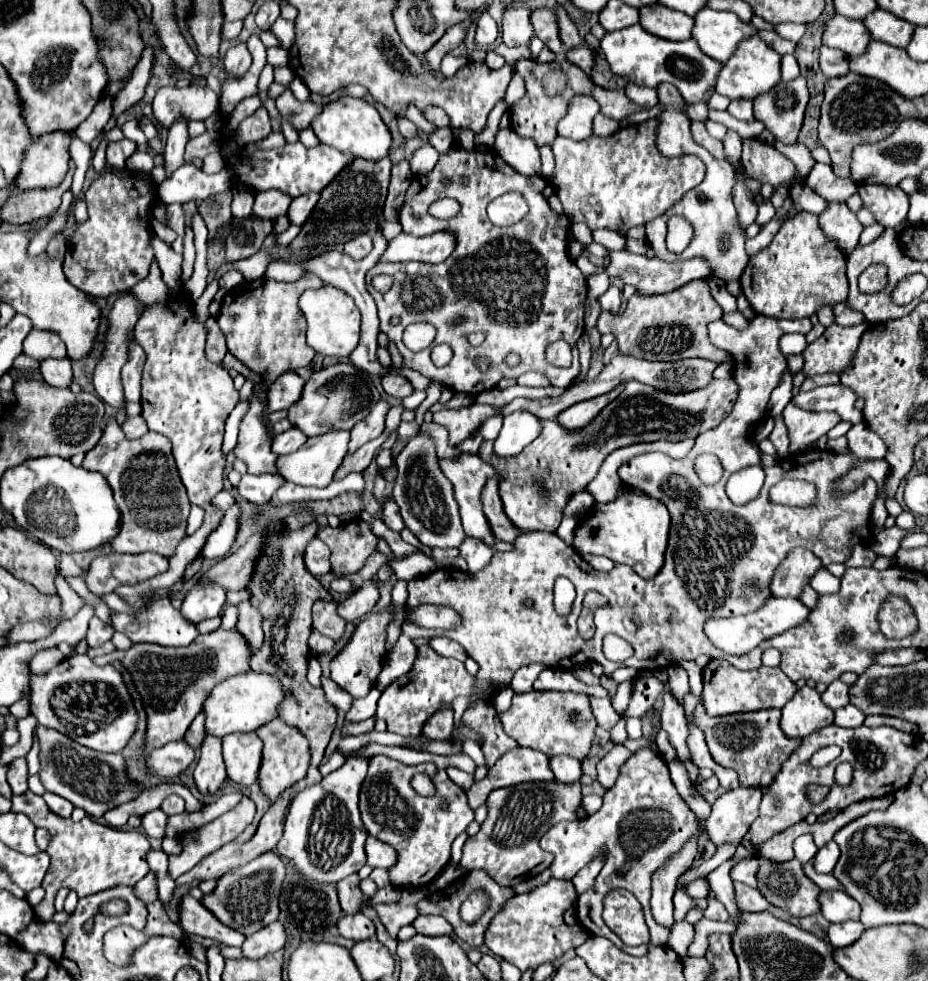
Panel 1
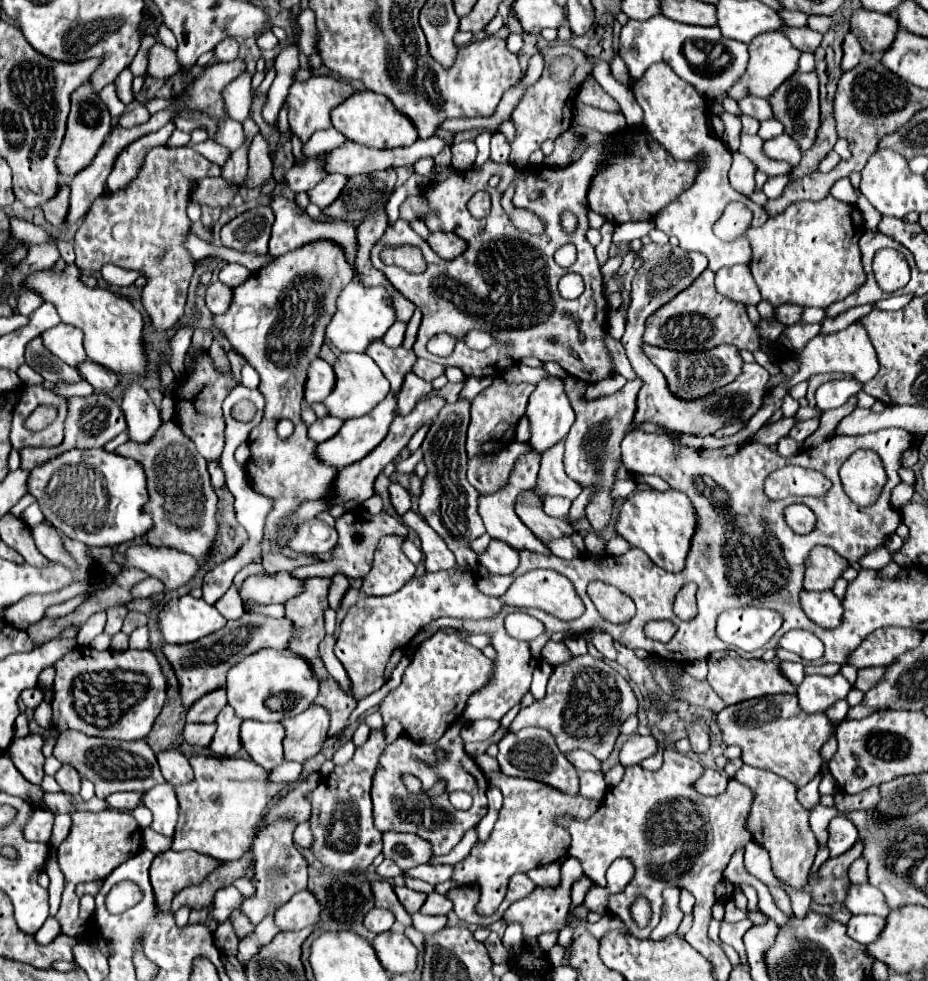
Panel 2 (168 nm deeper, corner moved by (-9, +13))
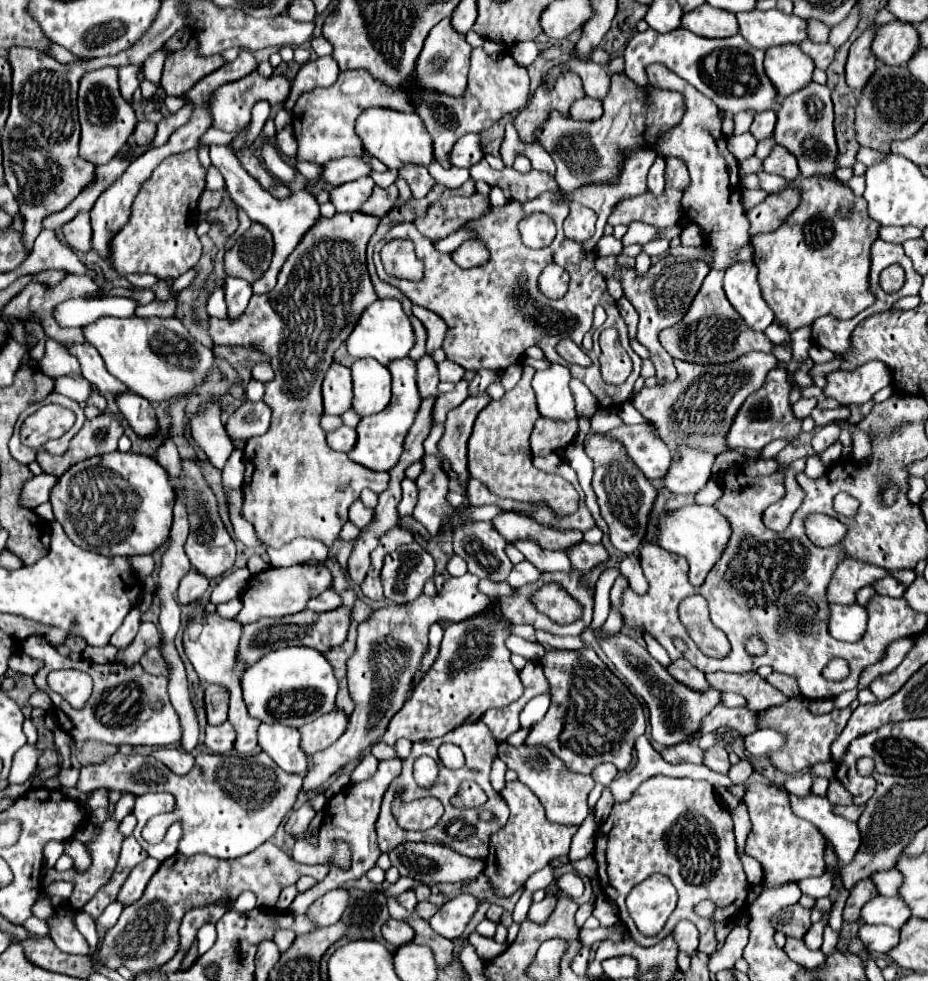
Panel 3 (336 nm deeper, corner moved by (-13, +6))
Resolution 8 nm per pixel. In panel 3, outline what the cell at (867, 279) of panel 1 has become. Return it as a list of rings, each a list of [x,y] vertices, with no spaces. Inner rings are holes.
[[[898,264],[891,265],[880,273],[880,286],[886,293],[895,293],[902,287],[905,273]]]

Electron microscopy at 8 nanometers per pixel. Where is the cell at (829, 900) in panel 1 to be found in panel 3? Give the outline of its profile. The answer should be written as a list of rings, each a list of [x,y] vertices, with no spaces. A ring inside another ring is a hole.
[[[874,897],[862,909],[862,921],[868,925],[890,925],[894,929],[902,929],[906,921],[912,917],[910,907],[900,897]]]

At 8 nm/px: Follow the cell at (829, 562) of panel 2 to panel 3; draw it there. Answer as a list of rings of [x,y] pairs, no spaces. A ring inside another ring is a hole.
[[[844,559],[838,565],[838,569],[834,571],[834,577],[830,581],[828,601],[830,603],[842,603],[842,605],[856,603],[856,591],[858,589],[872,585],[872,583],[876,583],[888,575],[890,573],[882,567],[854,561],[854,559]]]

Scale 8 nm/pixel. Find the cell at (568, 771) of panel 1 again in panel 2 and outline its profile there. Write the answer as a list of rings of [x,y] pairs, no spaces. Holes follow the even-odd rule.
[[[582,750],[568,752],[566,760],[570,760],[570,764],[574,764],[578,770],[594,770],[594,772],[600,770],[600,760],[590,756],[590,752],[582,752]]]

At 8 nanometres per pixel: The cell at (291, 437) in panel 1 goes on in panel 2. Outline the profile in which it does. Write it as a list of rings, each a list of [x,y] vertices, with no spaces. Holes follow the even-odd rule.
[[[326,416],[326,418],[318,418],[312,426],[308,426],[308,434],[312,440],[322,442],[322,440],[328,440],[330,436],[334,436],[340,430],[340,426],[342,426],[342,420]]]

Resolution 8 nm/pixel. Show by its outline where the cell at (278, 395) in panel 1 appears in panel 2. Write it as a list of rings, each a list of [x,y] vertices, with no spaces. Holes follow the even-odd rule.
[[[322,358],[312,360],[310,362],[310,368],[306,372],[306,392],[304,392],[304,400],[308,404],[322,402],[330,394],[332,386],[334,386],[332,366],[328,362],[324,362]]]

